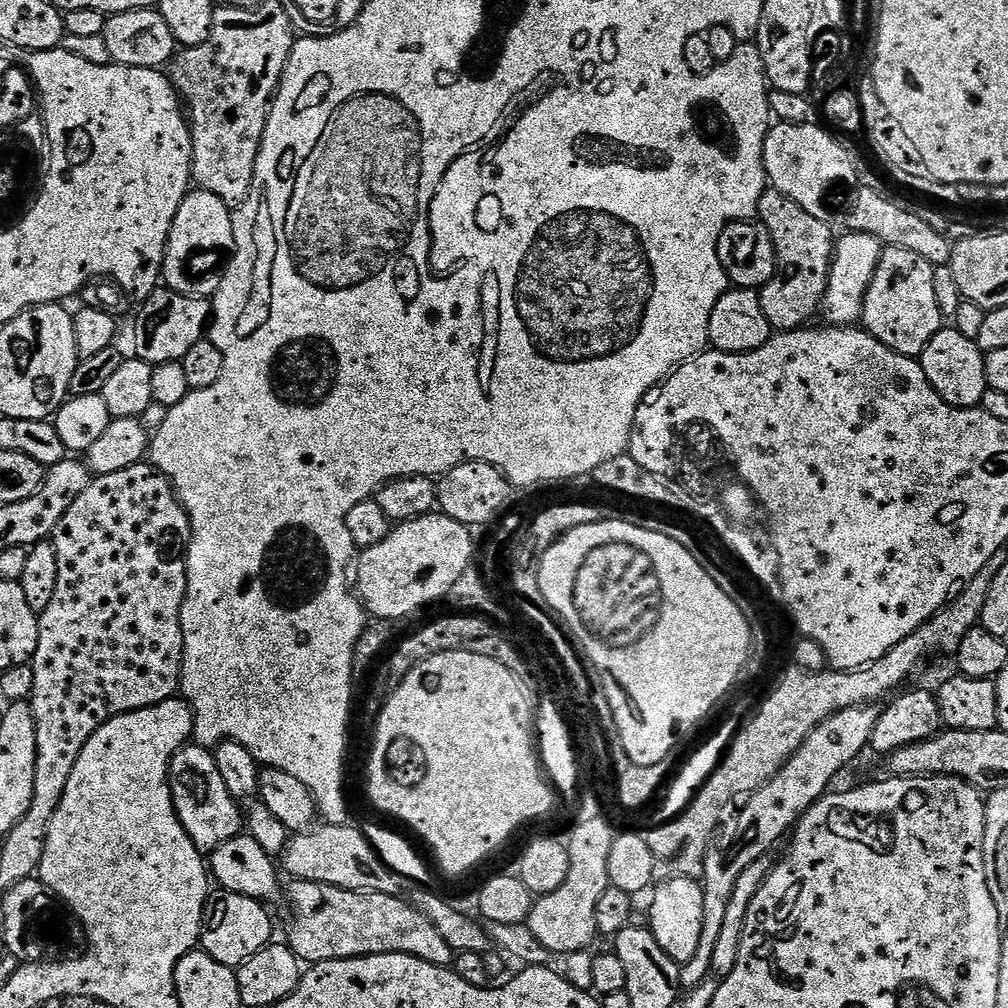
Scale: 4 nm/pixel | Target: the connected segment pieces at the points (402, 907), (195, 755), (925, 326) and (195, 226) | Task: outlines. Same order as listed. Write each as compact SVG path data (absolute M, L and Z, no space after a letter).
M292 880L287 885L288 904L292 907L292 925L288 928L286 943L301 962L309 965L330 962L331 960L349 960L359 956L377 956L378 954L406 954L419 960L447 968L453 963L454 951L446 944L434 923L426 914L422 914L400 896L391 896L381 892L351 892L338 886L322 882Z
M195 742L181 748L168 765L168 785L178 818L202 854L211 854L218 846L230 842L230 838L241 835L246 824L245 813L230 790L226 790L222 774L218 774L218 766L209 749Z
M885 247L866 290L860 315L864 331L890 346L890 350L918 358L922 350L930 346L930 338L934 338L934 334L938 334L946 324L946 317L938 310L938 298L934 295L935 273L936 268L919 254Z
M203 190L189 191L182 206L178 206L178 214L172 223L168 249L164 255L162 280L167 287L187 296L215 297L236 252L233 215L233 209L222 202L218 194Z

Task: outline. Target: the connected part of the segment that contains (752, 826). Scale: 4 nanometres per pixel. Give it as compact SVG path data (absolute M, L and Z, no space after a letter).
M879 703L851 705L826 718L802 742L802 746L782 766L773 780L767 780L743 801L744 809L733 820L725 819L712 837L704 859L702 883L702 935L698 937L698 950L690 962L680 965L680 986L684 992L697 988L709 979L714 960L714 949L726 919L726 909L738 883L742 870L750 862L769 855L780 839L787 837L810 811L833 787L832 779L843 768L848 768L863 754L872 742L872 731L878 726L882 708Z

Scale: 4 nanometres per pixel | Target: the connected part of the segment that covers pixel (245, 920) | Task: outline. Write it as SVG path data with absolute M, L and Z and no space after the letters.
M223 890L209 895L208 903L204 905L204 925L200 931L199 947L214 962L222 962L222 966L239 968L246 963L254 954L258 954L267 946L273 943L272 920L263 903L246 894L234 894Z

